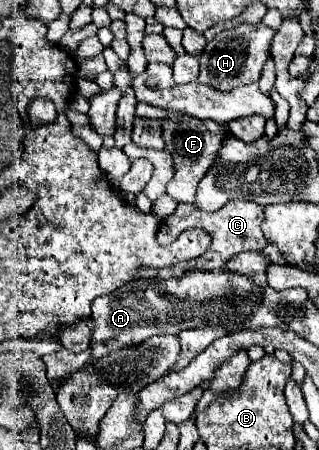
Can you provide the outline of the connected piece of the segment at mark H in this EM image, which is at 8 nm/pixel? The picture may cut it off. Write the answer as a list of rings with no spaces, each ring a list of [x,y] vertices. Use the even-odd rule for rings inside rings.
[[[262,21],[256,25],[242,23],[234,29],[220,31],[212,41],[208,41],[208,45],[204,47],[204,51],[200,55],[198,81],[204,85],[210,85],[214,89],[222,89],[222,91],[258,81],[260,73],[262,73],[262,65],[270,57],[270,45],[272,45],[274,33],[276,33],[276,29],[266,27]]]

